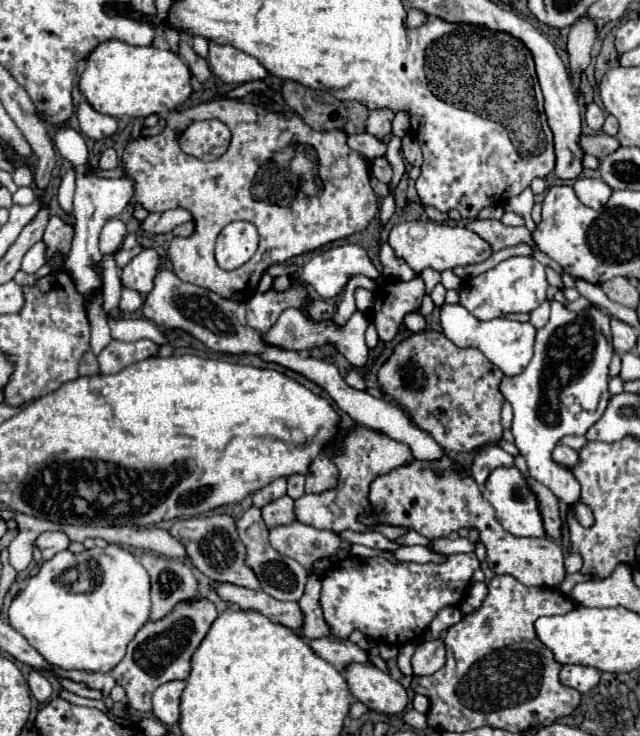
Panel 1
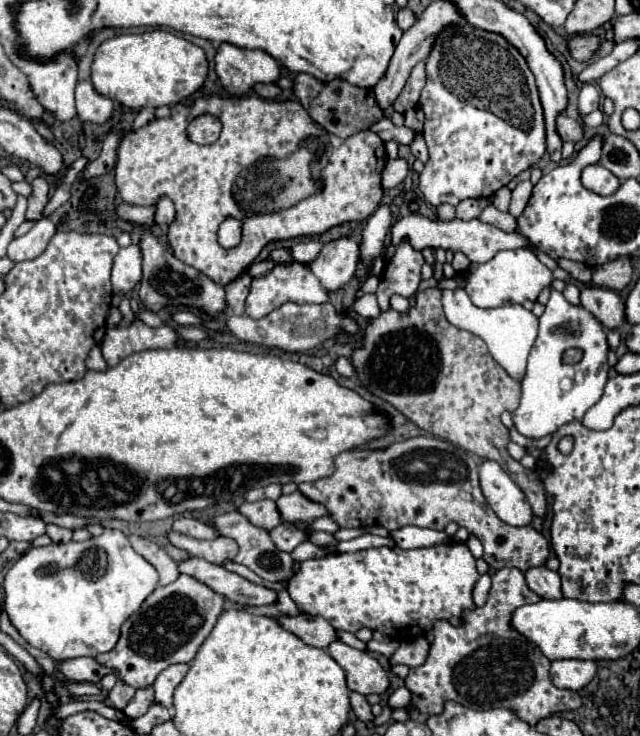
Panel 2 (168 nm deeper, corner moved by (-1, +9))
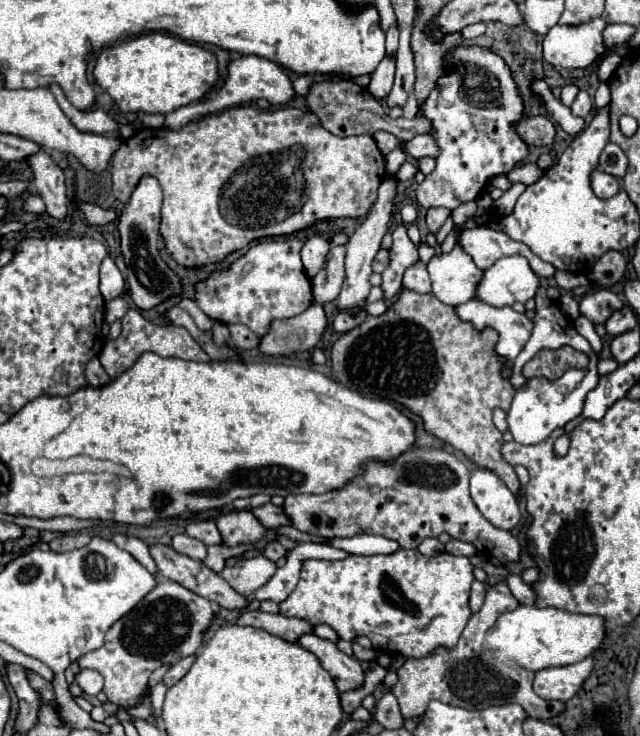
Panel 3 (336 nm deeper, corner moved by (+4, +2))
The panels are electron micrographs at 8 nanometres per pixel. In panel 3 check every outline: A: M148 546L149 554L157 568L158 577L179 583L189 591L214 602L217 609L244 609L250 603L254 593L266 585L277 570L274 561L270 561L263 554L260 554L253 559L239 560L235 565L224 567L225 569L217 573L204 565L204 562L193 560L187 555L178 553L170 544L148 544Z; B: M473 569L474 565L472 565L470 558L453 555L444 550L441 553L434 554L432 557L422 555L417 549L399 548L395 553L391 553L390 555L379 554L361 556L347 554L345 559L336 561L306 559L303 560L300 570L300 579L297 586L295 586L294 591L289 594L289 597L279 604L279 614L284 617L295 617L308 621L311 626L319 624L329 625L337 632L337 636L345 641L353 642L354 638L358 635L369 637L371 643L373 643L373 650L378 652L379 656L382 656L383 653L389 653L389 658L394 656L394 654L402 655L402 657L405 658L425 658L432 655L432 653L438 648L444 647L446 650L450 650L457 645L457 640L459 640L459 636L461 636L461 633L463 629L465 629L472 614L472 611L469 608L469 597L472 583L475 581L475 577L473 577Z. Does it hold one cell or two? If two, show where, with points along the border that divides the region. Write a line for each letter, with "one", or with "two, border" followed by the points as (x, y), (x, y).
A: two, border (220, 573), (233, 588), (250, 599)
B: one

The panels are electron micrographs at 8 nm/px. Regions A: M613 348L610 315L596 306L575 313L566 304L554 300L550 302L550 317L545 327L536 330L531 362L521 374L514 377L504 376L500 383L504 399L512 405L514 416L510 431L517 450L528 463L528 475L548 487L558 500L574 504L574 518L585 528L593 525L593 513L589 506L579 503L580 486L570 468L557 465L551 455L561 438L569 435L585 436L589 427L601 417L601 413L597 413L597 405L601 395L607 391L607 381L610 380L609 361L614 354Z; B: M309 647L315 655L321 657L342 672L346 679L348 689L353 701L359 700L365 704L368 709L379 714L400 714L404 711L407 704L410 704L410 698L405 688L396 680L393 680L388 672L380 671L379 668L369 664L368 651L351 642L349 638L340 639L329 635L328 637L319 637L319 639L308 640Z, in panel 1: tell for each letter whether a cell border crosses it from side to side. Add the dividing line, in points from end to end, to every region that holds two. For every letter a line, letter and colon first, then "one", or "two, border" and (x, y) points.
A: one
B: two, border (368, 664), (350, 662), (341, 671)

